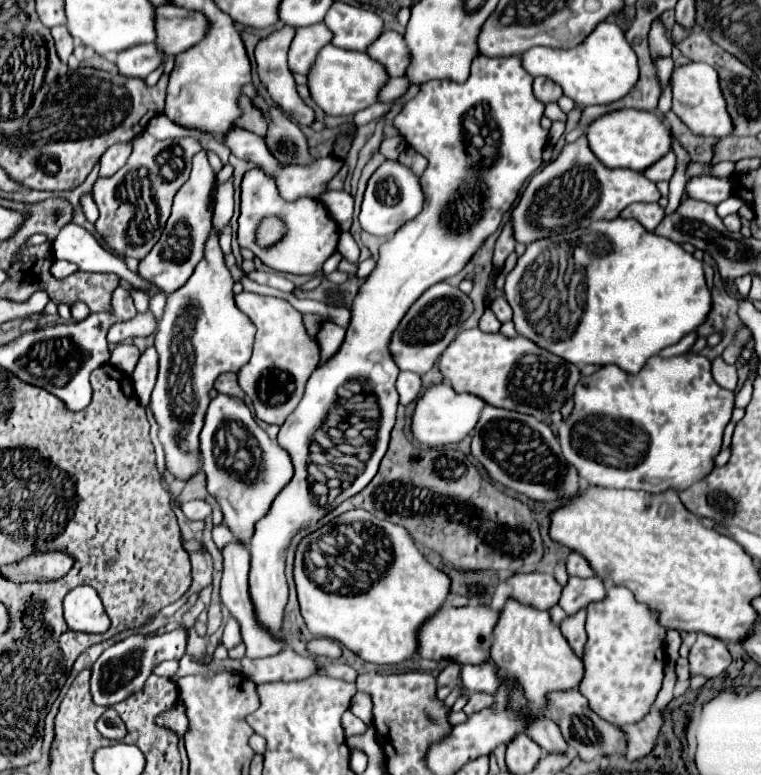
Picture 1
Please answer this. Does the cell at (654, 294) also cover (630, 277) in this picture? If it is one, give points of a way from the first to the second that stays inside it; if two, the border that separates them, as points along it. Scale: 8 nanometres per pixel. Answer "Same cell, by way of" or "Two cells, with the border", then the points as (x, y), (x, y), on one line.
Same cell, by way of (642, 284)

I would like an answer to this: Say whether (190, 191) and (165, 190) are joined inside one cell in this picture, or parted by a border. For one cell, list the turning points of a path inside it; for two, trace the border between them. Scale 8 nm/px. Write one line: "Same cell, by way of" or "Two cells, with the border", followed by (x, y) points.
Two cells, with the border (140, 261), (147, 257), (147, 254), (160, 240), (172, 210), (174, 197), (177, 195), (179, 188), (187, 182), (191, 175), (192, 159), (204, 149)

